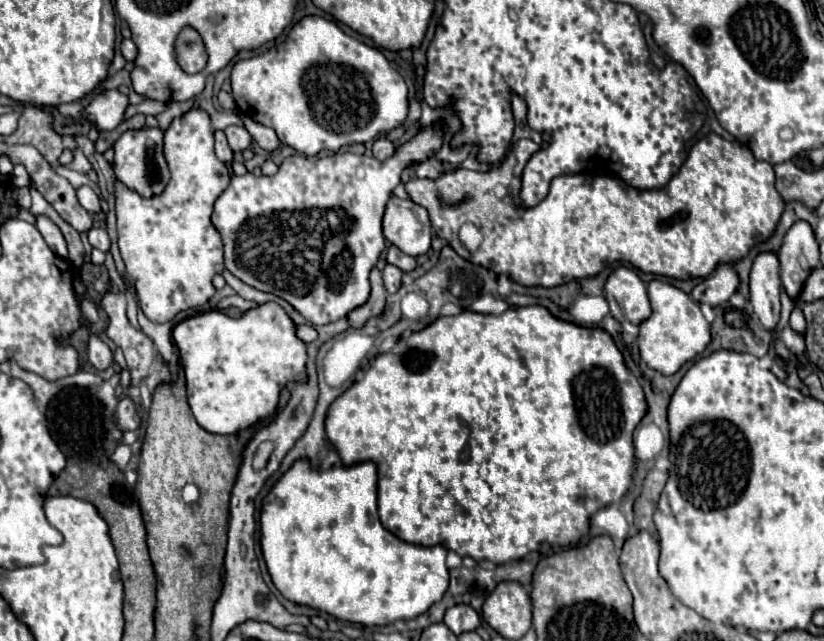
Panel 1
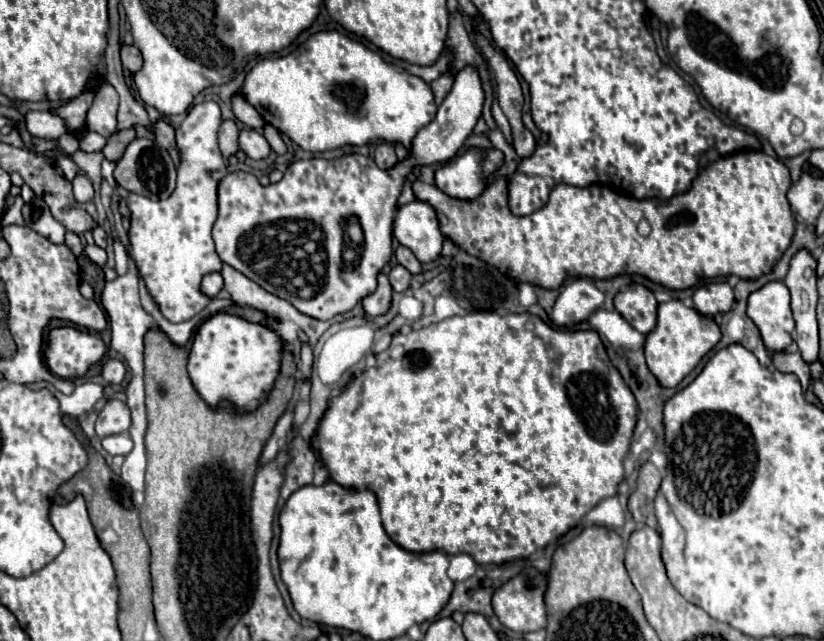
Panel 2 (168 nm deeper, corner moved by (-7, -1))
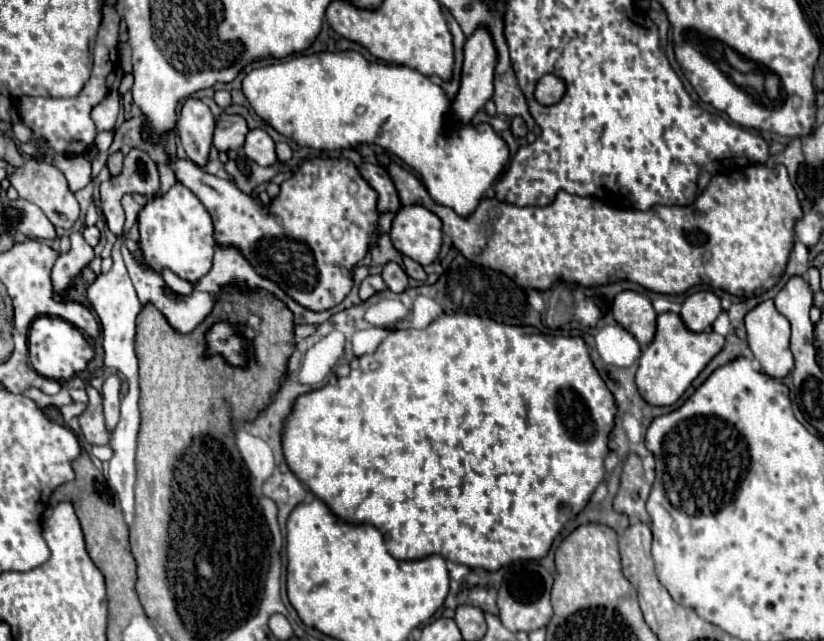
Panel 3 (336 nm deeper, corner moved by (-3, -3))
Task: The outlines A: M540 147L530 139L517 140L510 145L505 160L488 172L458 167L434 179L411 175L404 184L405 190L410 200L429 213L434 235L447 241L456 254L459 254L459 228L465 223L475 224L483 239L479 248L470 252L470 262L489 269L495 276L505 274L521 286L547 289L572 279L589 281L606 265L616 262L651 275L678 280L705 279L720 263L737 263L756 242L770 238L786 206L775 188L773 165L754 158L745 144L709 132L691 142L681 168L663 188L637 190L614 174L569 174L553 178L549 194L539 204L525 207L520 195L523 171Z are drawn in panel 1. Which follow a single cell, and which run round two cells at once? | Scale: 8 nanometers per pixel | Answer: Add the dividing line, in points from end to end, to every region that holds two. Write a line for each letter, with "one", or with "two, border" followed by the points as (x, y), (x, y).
A: one

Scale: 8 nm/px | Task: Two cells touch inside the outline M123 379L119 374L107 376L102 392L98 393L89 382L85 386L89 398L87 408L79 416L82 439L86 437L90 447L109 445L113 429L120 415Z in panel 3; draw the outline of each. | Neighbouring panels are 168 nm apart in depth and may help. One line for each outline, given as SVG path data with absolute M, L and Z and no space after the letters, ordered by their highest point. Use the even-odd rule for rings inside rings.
M112 374L107 376L102 386L102 402L104 409L104 418L106 419L106 426L108 430L113 432L115 429L120 415L120 403L123 391L121 384L123 379L119 374Z
M89 382L85 386L89 398L87 408L79 416L82 439L86 437L90 447L93 445L109 445L112 432L106 426L101 393L93 389Z

